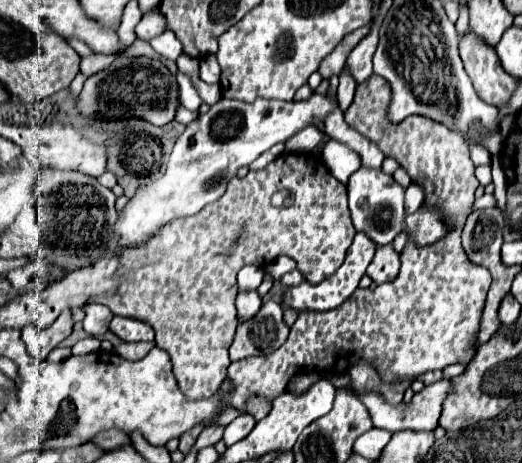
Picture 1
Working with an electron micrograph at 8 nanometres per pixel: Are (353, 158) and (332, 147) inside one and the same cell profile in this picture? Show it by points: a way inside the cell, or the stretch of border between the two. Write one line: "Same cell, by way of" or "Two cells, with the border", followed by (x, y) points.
Same cell, by way of (343, 157)

